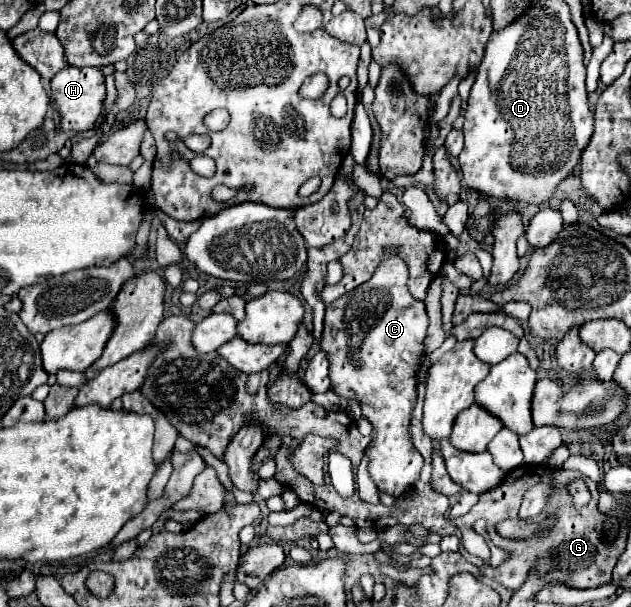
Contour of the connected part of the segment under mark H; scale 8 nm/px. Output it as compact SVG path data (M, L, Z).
M65 67L51 79L51 97L55 109L61 115L63 131L91 131L105 101L105 77L97 67Z

